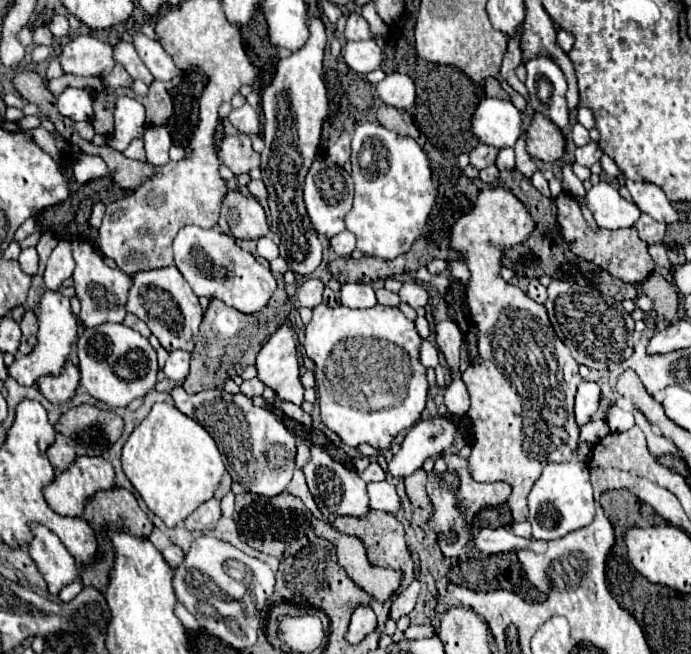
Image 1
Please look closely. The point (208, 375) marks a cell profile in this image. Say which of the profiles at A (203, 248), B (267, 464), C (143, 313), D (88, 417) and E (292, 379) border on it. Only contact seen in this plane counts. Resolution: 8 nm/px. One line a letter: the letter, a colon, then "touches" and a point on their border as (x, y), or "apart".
A: touches (235, 308)
B: touches (200, 391)
C: touches (197, 332)
D: apart
E: touches (260, 349)

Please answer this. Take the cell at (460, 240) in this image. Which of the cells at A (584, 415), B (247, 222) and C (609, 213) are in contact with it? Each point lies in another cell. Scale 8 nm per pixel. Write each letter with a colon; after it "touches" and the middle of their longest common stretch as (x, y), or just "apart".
A: touches (574, 403)
B: apart
C: apart

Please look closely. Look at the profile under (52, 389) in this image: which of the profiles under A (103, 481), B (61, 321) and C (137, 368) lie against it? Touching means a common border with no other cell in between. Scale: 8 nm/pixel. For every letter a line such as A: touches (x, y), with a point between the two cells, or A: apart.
A: apart
B: touches (52, 374)
C: touches (79, 377)

